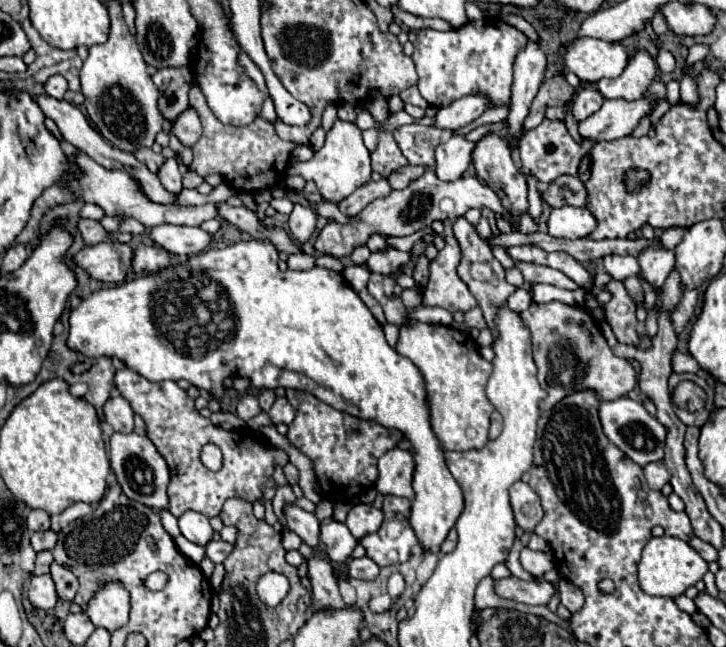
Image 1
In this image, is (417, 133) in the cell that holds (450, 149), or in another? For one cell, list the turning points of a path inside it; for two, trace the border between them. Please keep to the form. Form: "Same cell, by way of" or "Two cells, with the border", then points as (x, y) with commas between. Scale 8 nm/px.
Two cells, with the border (434, 169), (436, 166), (434, 153), (436, 147), (440, 144), (440, 141), (444, 138)

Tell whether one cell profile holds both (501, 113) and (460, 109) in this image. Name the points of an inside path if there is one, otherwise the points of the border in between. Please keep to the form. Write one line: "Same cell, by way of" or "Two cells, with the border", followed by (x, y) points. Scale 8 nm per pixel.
Two cells, with the border (455, 134), (457, 130), (463, 129), (465, 126), (472, 124), (475, 120), (478, 120), (490, 107)

